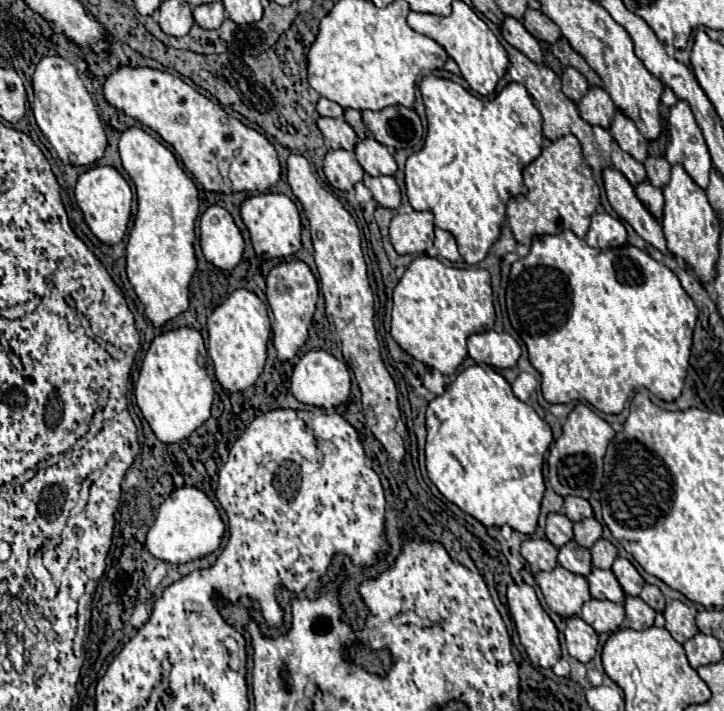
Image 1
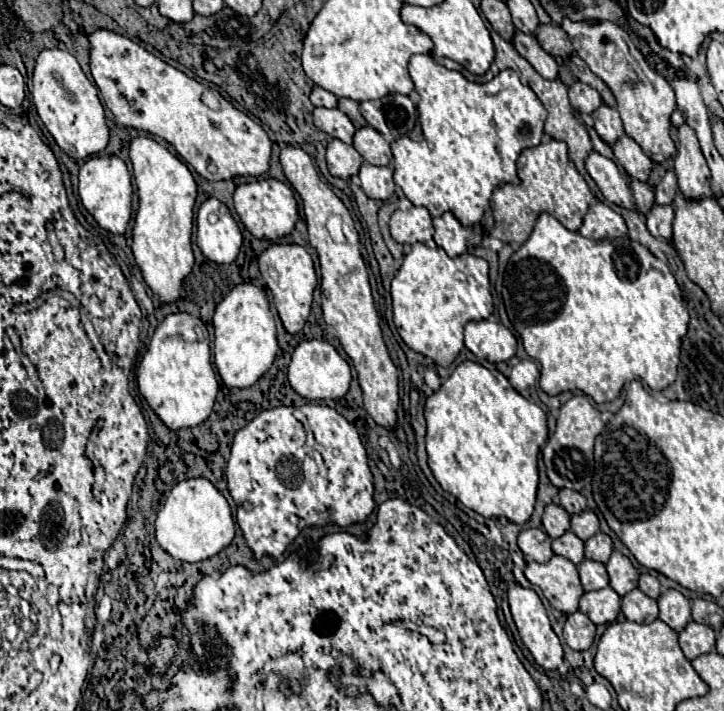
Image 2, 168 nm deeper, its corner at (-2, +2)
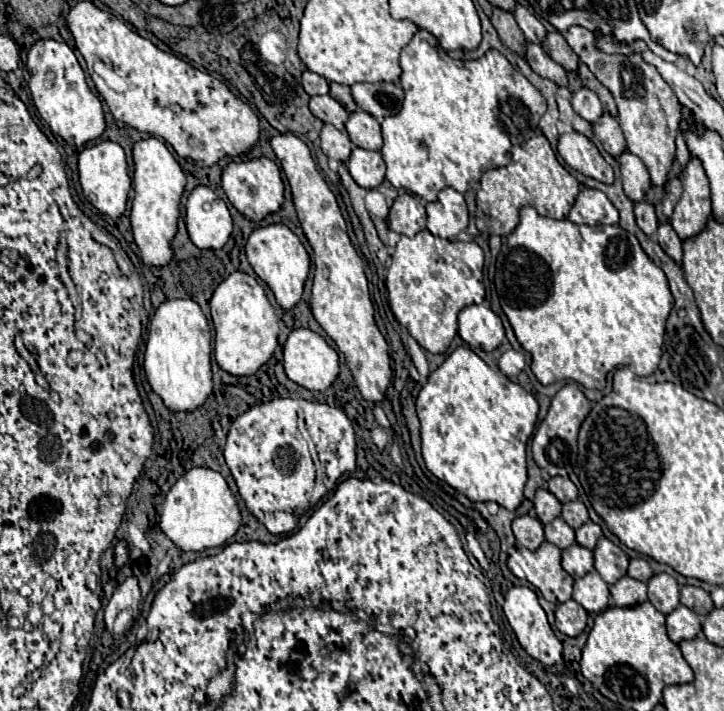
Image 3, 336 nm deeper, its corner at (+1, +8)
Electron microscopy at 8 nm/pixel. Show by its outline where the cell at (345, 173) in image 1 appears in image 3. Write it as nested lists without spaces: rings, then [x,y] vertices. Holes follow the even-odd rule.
[[[326,123],[322,127],[322,133],[320,133],[320,139],[322,139],[322,151],[326,157],[330,159],[336,159],[336,161],[342,161],[346,163],[350,159],[350,153],[352,153],[352,141],[346,133],[338,131],[336,127],[332,127],[330,123]]]

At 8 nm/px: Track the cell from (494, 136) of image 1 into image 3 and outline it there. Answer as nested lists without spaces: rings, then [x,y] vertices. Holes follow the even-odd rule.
[[[420,29],[402,49],[400,67],[404,103],[396,117],[386,117],[382,121],[384,147],[380,153],[388,167],[386,179],[396,189],[416,193],[426,203],[432,203],[444,187],[466,193],[480,181],[484,171],[506,167],[512,145],[530,139],[546,111],[546,99],[542,93],[494,49],[476,61],[454,61],[446,55],[434,35]]]

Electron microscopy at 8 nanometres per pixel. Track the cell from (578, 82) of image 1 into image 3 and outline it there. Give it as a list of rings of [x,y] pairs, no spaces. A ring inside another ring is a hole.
[[[580,87],[578,91],[574,91],[570,101],[572,101],[574,111],[580,117],[584,117],[586,121],[590,121],[590,123],[594,123],[602,115],[602,111],[604,111],[598,95],[594,91],[590,91],[588,87]]]

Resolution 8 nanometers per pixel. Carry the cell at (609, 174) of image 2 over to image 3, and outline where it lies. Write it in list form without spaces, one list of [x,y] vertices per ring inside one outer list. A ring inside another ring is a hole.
[[[562,133],[560,141],[558,141],[558,153],[562,155],[562,159],[576,171],[602,181],[606,185],[614,183],[614,171],[612,167],[604,161],[604,157],[600,155],[598,147],[584,135],[580,133]]]

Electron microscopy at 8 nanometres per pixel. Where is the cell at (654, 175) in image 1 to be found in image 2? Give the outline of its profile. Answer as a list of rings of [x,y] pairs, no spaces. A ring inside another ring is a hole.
[[[667,171],[667,175],[661,179],[661,183],[655,189],[655,203],[673,205],[675,193],[677,193],[677,175],[673,171]]]

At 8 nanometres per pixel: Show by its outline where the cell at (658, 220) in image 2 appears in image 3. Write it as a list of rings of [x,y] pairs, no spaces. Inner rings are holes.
[[[670,221],[668,223],[660,223],[656,229],[656,241],[660,243],[660,247],[666,251],[666,255],[670,255],[676,263],[682,261],[682,241],[676,235],[676,231],[672,229]]]

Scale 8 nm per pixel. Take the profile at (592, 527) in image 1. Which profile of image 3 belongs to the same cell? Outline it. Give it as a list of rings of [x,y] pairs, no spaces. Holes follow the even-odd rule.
[[[572,501],[572,503],[566,503],[562,507],[562,517],[564,521],[572,527],[572,529],[578,529],[580,525],[584,525],[590,517],[588,517],[588,509],[582,501]]]

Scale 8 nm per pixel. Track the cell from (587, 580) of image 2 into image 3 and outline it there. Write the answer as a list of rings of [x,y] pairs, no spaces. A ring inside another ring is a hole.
[[[572,545],[568,549],[562,551],[562,567],[564,571],[568,571],[574,579],[584,577],[586,573],[594,571],[594,563],[592,563],[592,551],[580,545]]]

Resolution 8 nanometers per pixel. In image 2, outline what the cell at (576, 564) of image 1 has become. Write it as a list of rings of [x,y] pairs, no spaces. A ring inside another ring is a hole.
[[[567,531],[563,533],[561,537],[553,539],[551,543],[551,549],[555,555],[561,555],[561,557],[567,557],[569,561],[573,561],[575,565],[579,565],[583,561],[583,541],[573,533],[573,531]]]

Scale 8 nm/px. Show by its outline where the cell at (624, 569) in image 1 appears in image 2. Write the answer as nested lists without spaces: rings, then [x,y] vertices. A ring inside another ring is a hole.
[[[613,551],[609,561],[607,561],[607,575],[609,575],[609,585],[619,593],[625,595],[637,587],[639,581],[639,571],[633,567],[629,557],[625,557],[619,551]]]

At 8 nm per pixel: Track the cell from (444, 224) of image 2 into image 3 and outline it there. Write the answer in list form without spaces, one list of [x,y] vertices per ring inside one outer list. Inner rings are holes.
[[[442,189],[434,203],[426,205],[428,231],[442,239],[458,241],[458,235],[468,227],[468,207],[464,195],[454,189]]]

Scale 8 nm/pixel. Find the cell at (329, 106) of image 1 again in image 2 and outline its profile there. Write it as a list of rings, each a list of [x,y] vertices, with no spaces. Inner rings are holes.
[[[313,87],[309,99],[311,99],[311,103],[313,103],[315,107],[329,107],[329,109],[331,109],[331,107],[337,107],[337,97],[335,97],[333,93],[325,91],[323,87]]]

